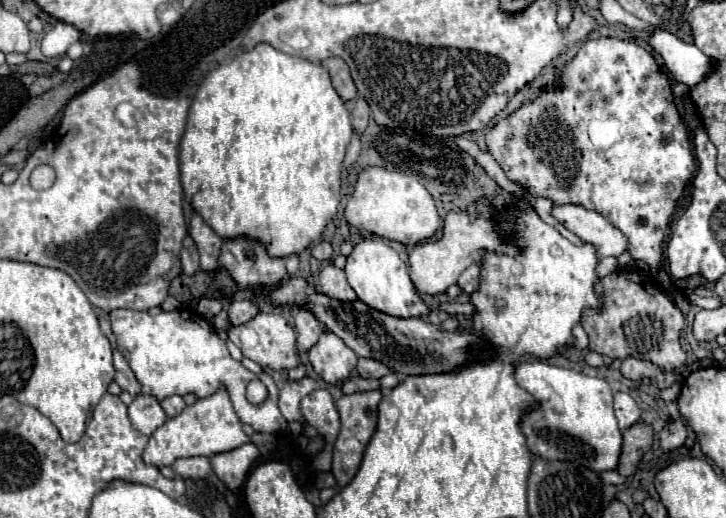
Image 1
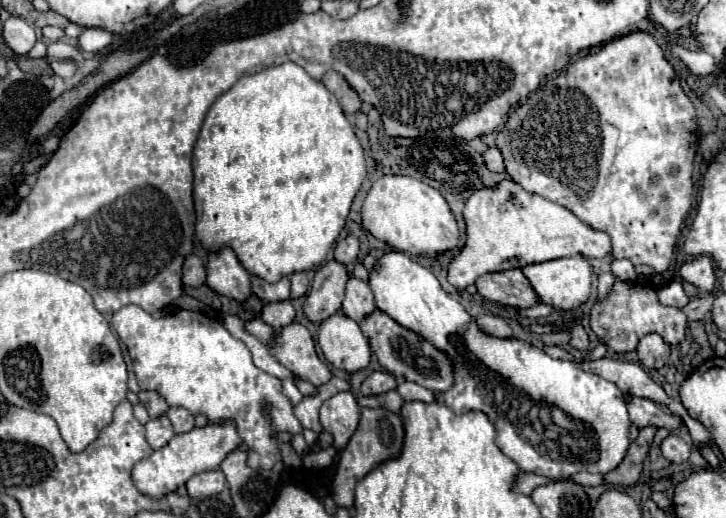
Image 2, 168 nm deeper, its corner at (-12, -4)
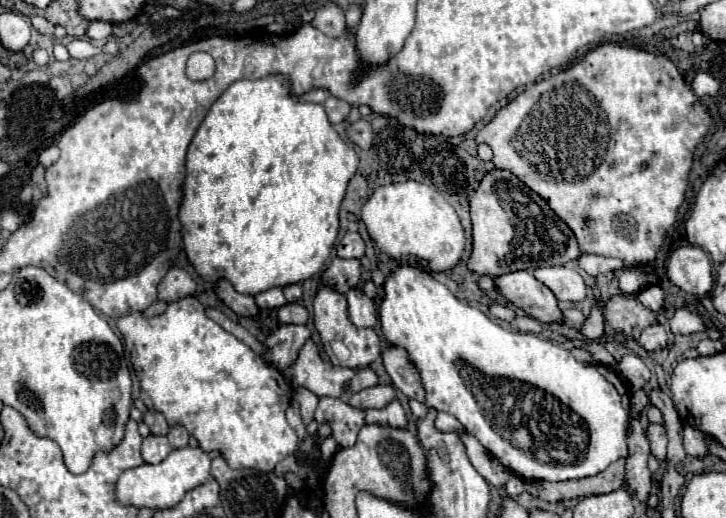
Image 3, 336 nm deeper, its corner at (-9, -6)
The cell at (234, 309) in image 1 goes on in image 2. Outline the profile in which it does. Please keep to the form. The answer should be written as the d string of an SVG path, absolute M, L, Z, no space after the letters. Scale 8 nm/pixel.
M276 301L276 303L266 303L260 311L260 319L274 327L274 329L280 329L288 323L294 321L294 307L290 301Z

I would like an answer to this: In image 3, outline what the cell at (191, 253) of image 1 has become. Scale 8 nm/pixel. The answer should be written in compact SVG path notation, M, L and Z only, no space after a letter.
M171 267L157 287L157 297L165 303L173 303L193 293L195 293L195 281L191 279L187 271L177 269L177 267Z

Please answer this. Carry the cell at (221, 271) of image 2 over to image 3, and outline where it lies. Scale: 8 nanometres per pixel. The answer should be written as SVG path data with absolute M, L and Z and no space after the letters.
M219 281L215 289L217 289L217 295L221 297L221 301L229 309L233 309L237 315L241 315L241 317L257 317L259 307L257 307L257 303L255 303L255 299L251 295L237 293L229 281Z

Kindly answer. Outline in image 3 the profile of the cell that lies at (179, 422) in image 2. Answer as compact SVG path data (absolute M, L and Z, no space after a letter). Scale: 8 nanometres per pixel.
M175 425L175 427L171 427L167 439L169 439L171 449L181 449L181 447L185 447L189 443L189 433L185 431L185 427Z

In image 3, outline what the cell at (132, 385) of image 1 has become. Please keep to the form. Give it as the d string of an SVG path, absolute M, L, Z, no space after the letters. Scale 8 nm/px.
M149 411L143 417L143 423L151 429L153 435L167 435L169 433L169 425L167 425L167 421L165 421L165 417L161 413L151 413Z

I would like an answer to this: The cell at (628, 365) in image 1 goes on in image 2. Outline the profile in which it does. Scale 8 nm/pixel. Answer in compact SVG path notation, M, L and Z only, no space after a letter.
M652 333L640 339L636 355L638 355L640 365L644 365L646 369L660 369L670 359L670 347L662 341L660 335Z

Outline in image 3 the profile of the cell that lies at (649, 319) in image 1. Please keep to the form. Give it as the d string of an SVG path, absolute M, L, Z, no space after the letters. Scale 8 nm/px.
M617 295L617 297L611 297L607 307L605 307L605 319L609 321L609 325L621 333L625 333L627 337L631 339L637 339L639 333L647 327L647 325L653 325L657 319L651 315L649 309L645 309L635 297L631 295Z

